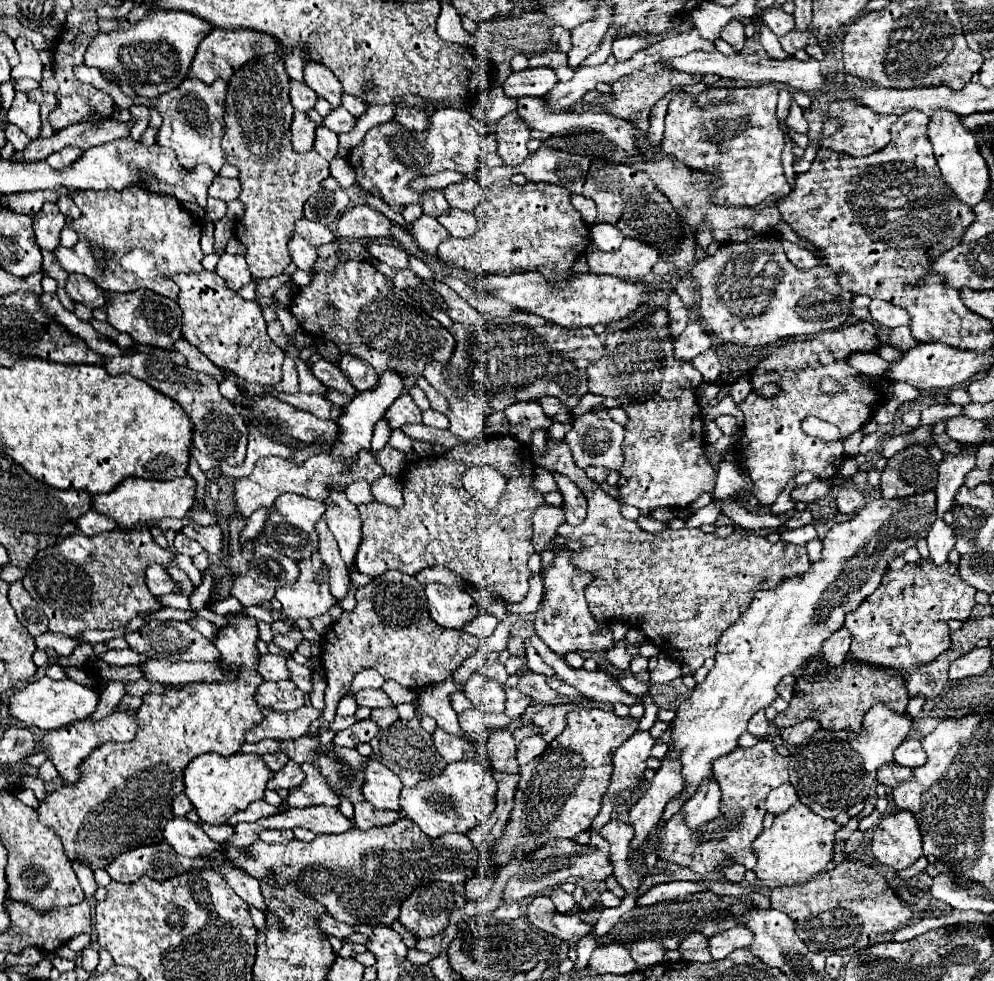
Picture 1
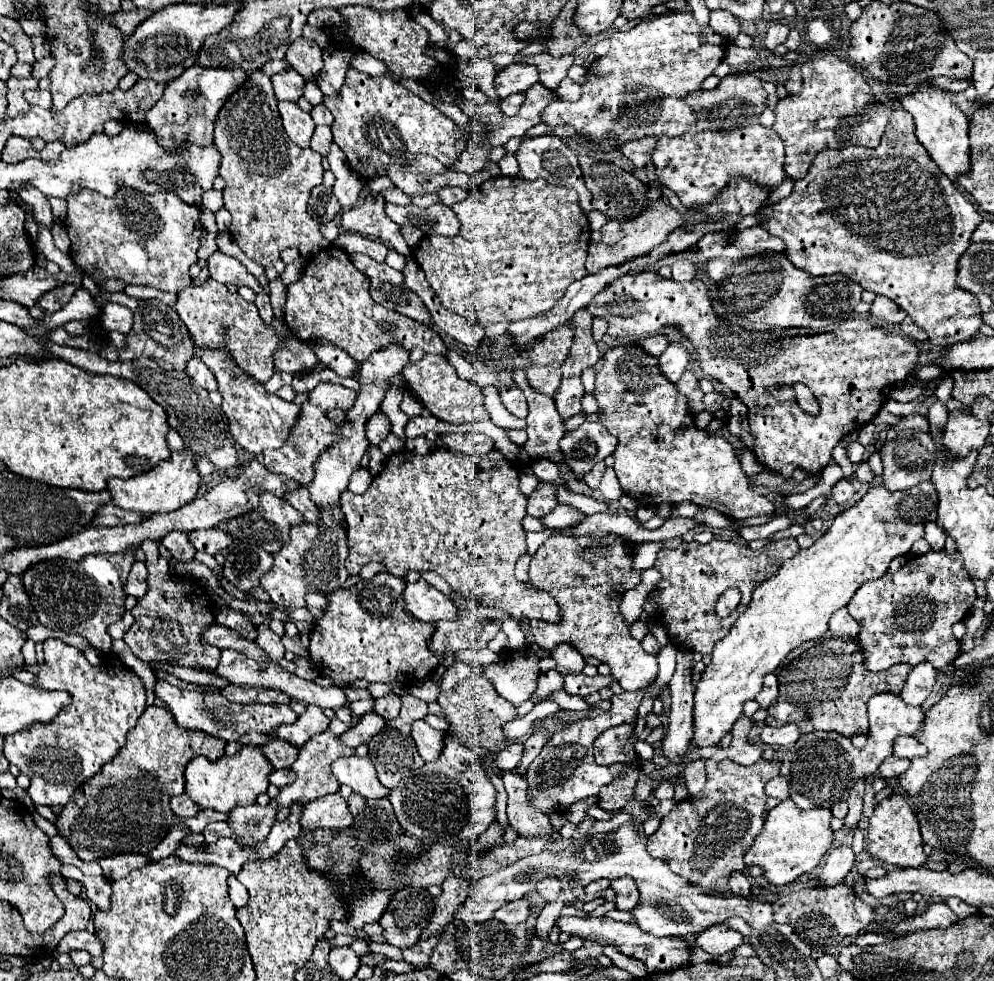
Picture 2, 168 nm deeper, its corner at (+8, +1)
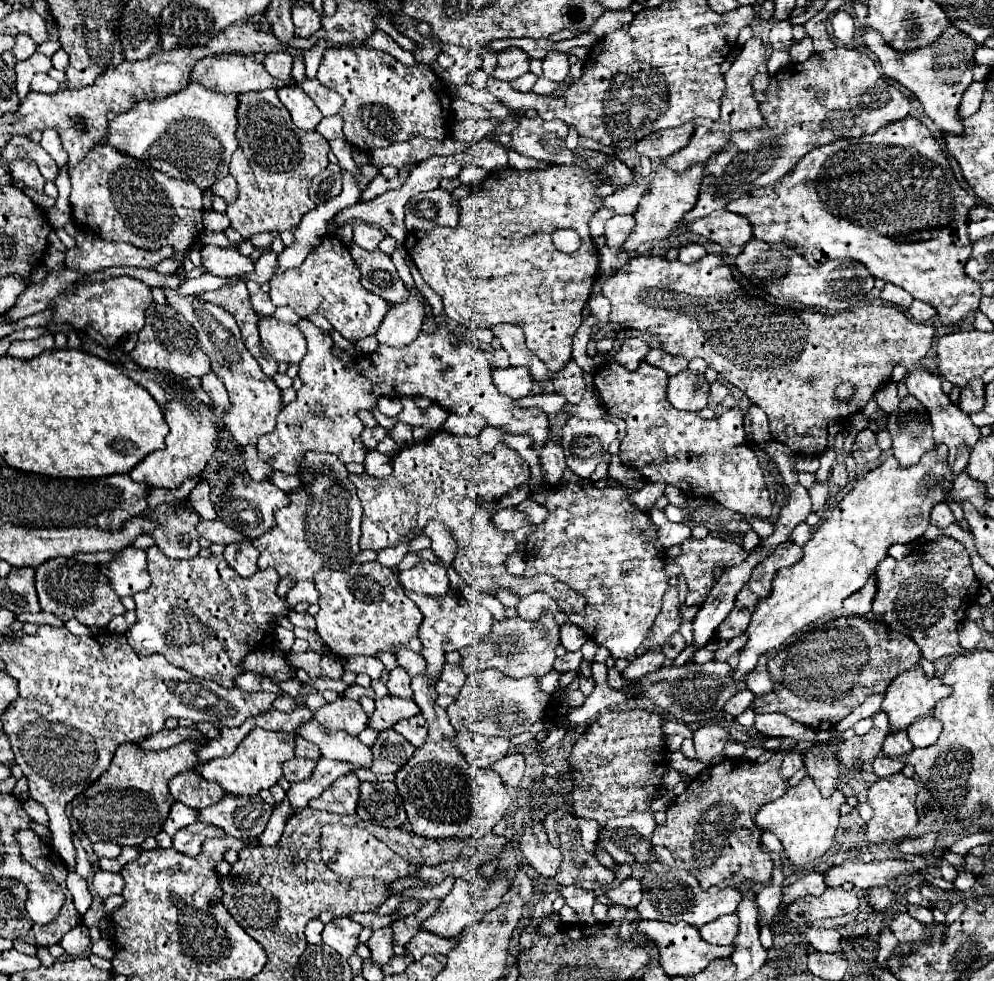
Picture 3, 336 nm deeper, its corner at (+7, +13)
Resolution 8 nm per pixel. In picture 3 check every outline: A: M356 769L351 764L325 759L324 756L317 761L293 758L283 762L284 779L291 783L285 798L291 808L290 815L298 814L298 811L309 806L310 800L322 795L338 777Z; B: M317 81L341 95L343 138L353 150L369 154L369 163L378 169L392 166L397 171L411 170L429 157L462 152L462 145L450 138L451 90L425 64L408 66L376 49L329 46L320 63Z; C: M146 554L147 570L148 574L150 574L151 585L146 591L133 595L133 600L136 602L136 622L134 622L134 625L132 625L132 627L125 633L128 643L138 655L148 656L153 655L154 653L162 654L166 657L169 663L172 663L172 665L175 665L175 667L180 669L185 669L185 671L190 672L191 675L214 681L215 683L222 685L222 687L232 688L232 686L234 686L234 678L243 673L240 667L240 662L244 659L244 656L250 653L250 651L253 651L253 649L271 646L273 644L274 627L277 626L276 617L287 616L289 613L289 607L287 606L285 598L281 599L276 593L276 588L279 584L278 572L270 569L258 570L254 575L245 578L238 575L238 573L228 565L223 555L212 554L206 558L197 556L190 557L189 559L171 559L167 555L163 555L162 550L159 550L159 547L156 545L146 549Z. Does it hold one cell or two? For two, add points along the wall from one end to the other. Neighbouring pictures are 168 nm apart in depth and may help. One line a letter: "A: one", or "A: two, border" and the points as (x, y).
A: two, border (317, 761), (307, 778), (295, 780), (291, 783)
B: two, border (449, 137), (437, 140), (414, 135), (368, 153)
C: one

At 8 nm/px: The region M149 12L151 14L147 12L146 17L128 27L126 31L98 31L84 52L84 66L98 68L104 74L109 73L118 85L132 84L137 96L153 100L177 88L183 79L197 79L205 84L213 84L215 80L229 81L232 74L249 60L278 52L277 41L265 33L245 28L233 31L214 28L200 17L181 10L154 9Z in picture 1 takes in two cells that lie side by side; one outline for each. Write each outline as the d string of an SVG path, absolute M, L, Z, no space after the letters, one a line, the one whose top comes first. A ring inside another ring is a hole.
M154 9L149 12L151 14L147 12L146 17L128 27L126 31L98 31L84 52L84 66L98 68L104 74L109 73L118 85L132 84L137 96L153 100L159 98L161 94L177 88L183 79L186 79L197 47L201 40L208 36L212 26L209 25L209 22L201 20L200 17L181 10Z
M212 27L208 36L205 36L199 43L186 79L201 80L205 84L213 84L215 80L229 81L232 74L249 60L259 56L266 56L273 52L278 52L278 43L265 33L253 32L253 30L245 28L228 31Z

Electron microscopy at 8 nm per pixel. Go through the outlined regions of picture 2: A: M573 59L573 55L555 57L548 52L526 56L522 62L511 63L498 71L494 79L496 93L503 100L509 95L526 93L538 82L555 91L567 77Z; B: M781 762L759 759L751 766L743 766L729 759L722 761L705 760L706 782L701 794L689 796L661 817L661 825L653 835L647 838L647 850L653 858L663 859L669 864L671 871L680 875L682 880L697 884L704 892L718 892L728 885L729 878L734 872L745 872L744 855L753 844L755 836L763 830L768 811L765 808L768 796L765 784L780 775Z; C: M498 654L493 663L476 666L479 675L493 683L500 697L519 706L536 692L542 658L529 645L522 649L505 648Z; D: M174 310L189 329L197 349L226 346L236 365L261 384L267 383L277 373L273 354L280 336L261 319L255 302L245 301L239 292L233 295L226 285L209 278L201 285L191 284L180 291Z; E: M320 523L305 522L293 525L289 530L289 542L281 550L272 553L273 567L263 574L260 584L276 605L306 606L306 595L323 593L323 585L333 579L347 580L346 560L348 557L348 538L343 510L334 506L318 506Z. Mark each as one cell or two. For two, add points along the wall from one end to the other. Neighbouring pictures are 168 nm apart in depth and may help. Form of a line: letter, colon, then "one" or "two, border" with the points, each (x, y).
A: two, border (523, 61), (536, 67), (539, 81)
B: one
C: one
D: one
E: one

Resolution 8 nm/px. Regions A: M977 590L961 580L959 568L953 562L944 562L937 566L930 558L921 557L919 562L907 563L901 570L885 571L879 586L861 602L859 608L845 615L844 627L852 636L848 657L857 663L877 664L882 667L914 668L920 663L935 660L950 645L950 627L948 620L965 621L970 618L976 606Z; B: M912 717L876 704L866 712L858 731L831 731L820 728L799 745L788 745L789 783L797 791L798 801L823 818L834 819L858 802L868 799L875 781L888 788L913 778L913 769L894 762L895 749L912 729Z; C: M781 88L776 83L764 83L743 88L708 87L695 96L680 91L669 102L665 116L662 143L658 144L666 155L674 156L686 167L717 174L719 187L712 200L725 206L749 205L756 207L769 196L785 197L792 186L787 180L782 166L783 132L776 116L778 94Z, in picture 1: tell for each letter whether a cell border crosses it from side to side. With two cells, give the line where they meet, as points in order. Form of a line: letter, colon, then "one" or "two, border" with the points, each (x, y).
A: one
B: two, border (893, 761), (883, 763), (875, 771), (876, 779)
C: one

